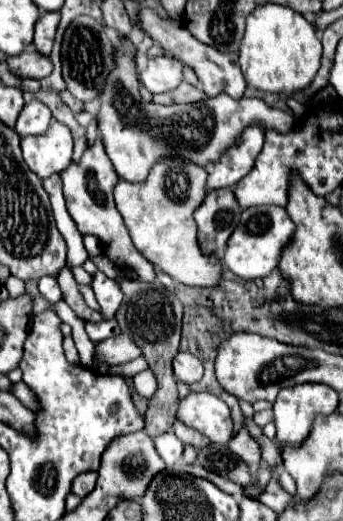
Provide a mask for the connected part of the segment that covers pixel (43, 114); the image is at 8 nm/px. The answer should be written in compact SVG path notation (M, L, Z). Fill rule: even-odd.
M32 100L20 112L20 118L16 122L16 130L22 138L28 134L44 134L48 130L50 118L52 118L50 108L38 100Z

